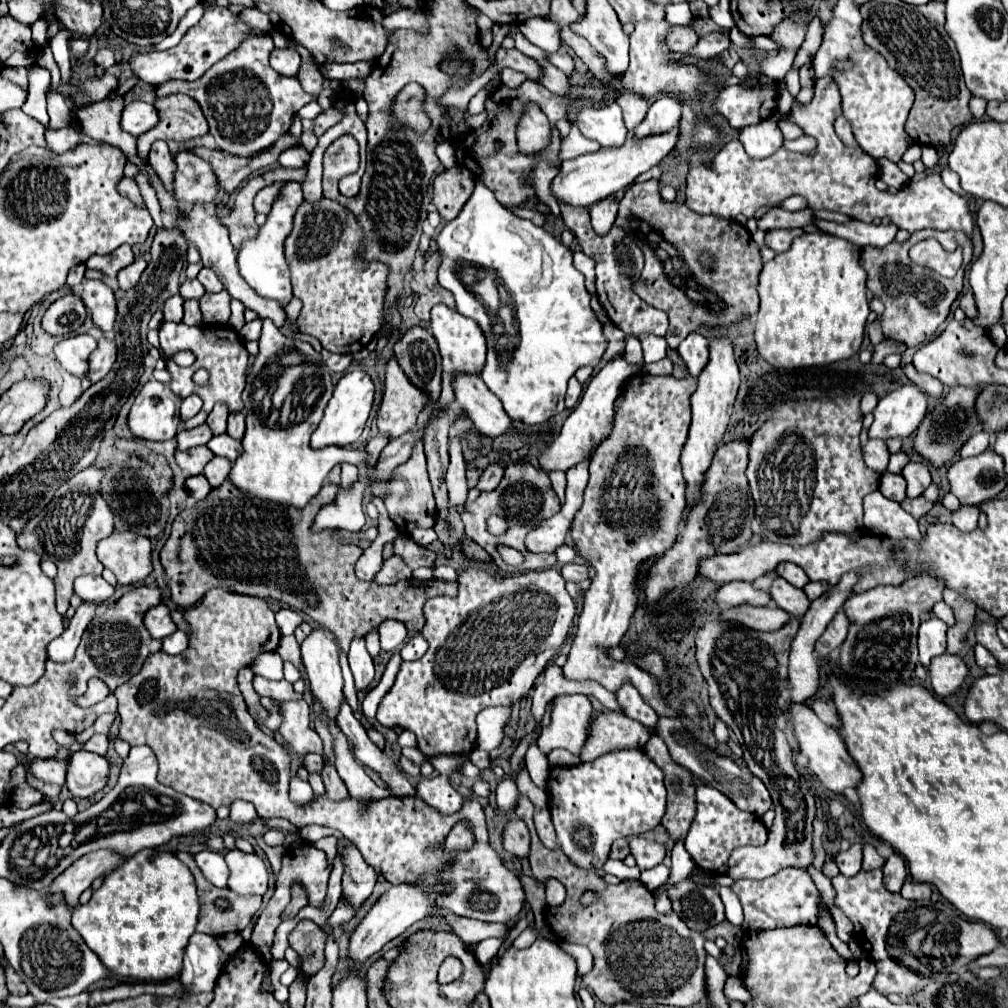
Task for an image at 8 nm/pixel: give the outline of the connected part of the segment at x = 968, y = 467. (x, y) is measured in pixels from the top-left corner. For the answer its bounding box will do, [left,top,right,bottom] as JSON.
[948,452,1006,506]

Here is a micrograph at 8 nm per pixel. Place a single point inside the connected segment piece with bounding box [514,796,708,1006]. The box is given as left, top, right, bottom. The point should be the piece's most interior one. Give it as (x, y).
(639, 956)

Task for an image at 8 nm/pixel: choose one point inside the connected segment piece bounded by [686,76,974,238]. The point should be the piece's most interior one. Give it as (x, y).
(836, 178)

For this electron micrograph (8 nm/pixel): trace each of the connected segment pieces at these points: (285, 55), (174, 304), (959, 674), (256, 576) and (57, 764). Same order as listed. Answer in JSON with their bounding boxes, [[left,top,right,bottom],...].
[[270,48,300,76],[164,296,184,322],[930,654,968,696],[160,480,458,652],[20,754,66,784]]

